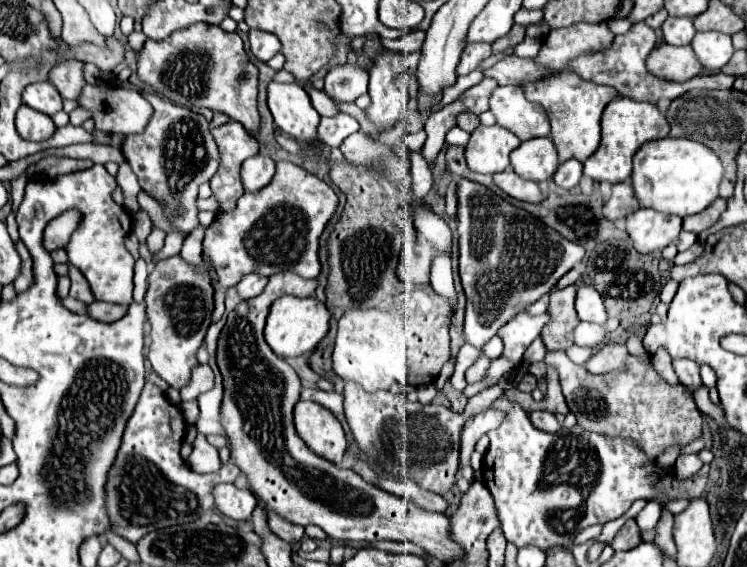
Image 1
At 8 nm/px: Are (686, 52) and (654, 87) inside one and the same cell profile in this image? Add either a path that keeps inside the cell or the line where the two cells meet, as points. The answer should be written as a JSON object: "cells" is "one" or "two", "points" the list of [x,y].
{"cells":"two","points":[[655,46],[647,57],[648,72],[653,73],[654,76],[672,82],[687,82],[704,73]]}

